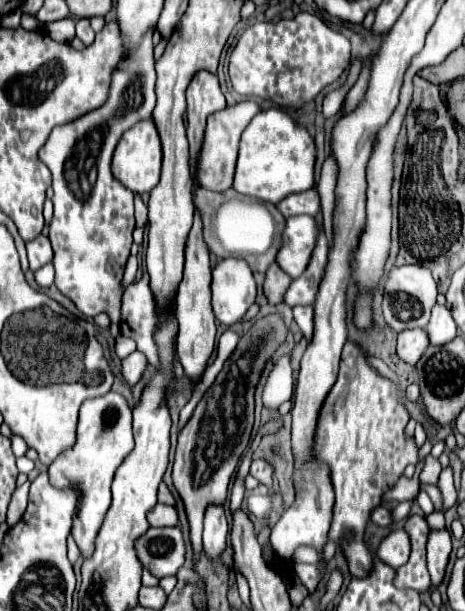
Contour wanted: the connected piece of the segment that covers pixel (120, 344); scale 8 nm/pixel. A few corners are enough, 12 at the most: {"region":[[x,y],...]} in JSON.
{"region":[[119,336],[115,350],[119,358],[127,358],[137,350],[135,340]]}

